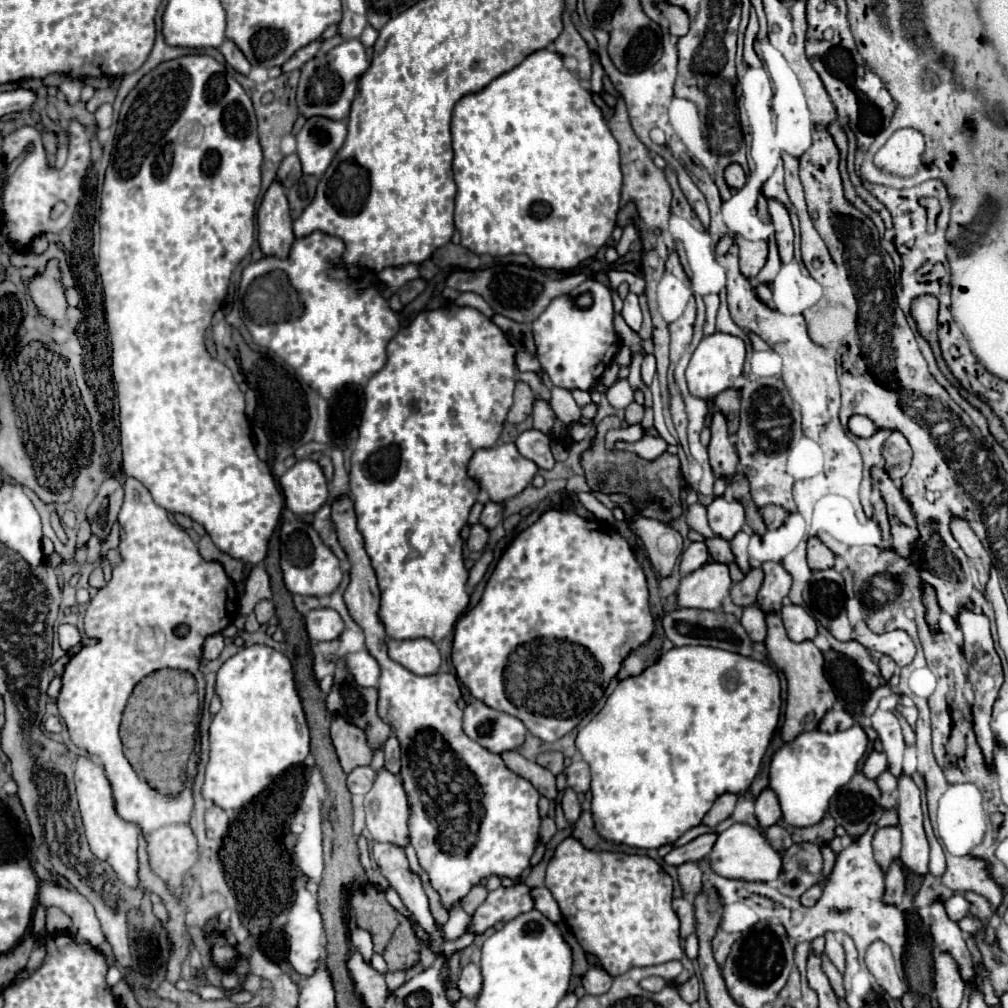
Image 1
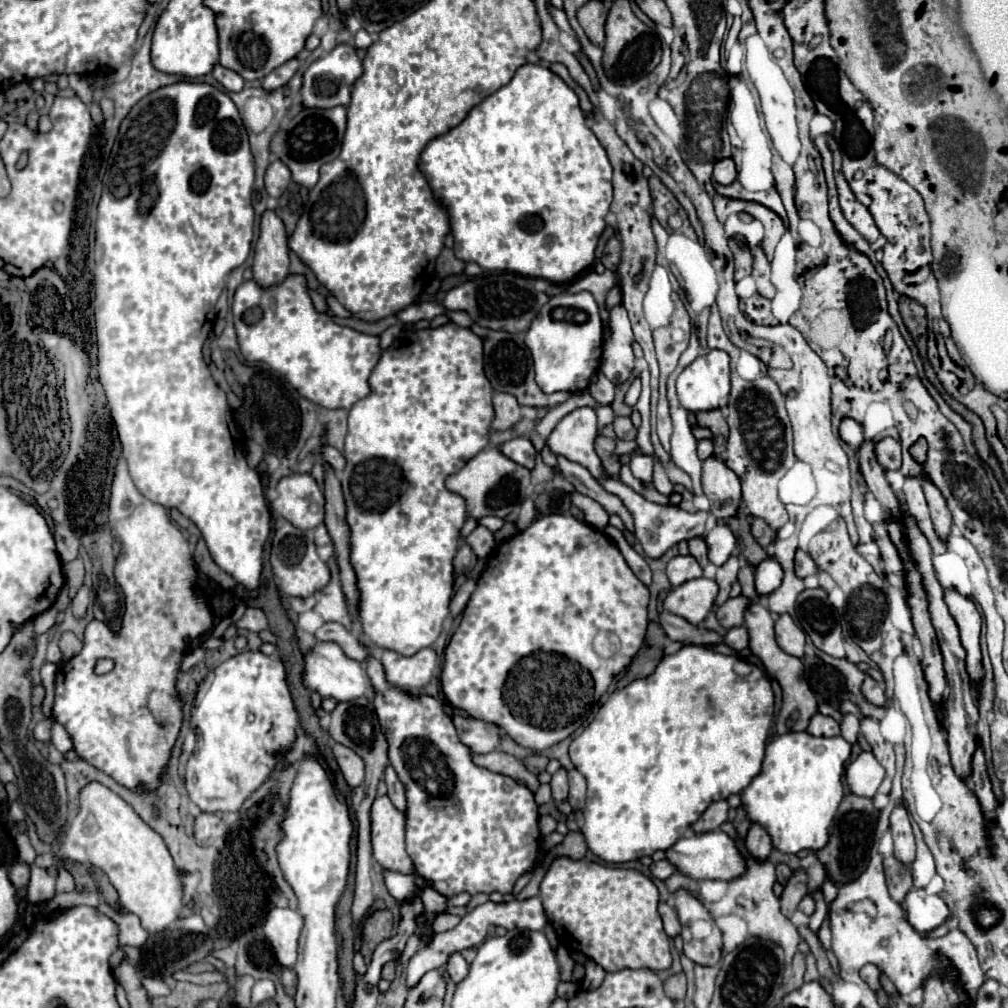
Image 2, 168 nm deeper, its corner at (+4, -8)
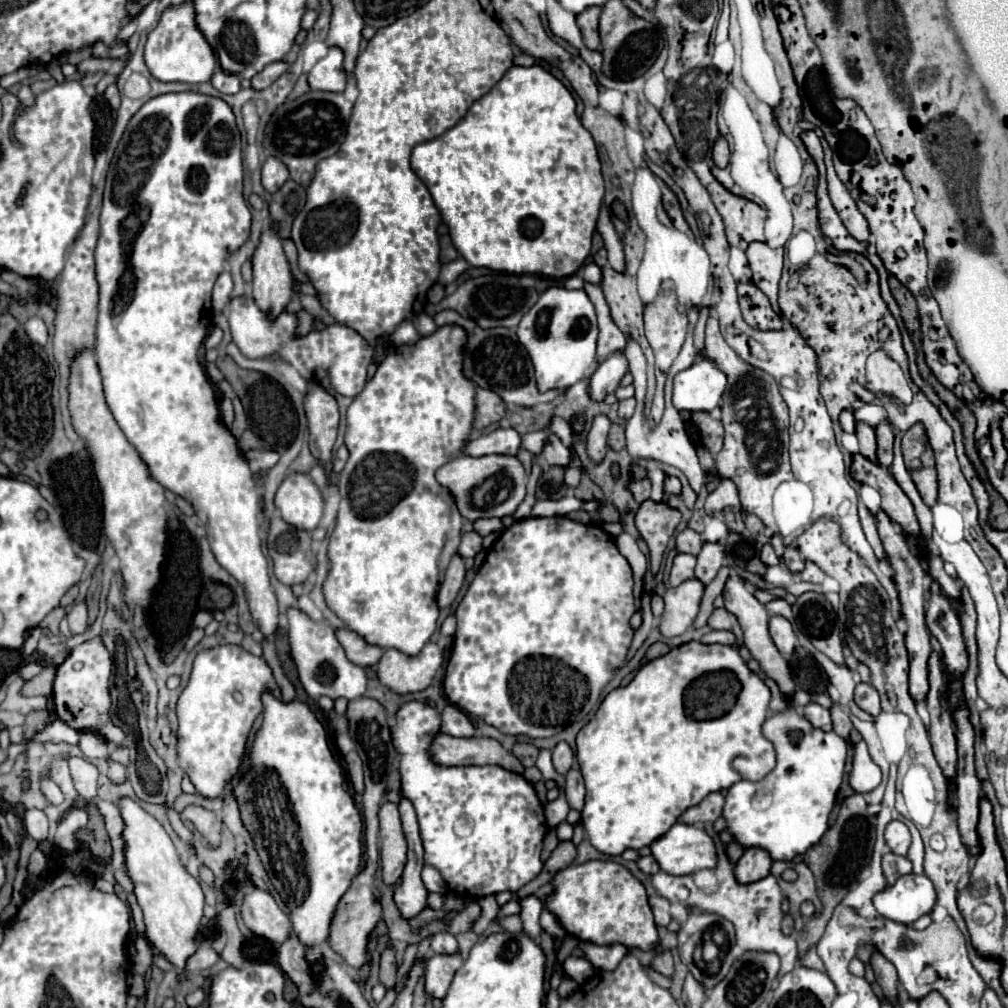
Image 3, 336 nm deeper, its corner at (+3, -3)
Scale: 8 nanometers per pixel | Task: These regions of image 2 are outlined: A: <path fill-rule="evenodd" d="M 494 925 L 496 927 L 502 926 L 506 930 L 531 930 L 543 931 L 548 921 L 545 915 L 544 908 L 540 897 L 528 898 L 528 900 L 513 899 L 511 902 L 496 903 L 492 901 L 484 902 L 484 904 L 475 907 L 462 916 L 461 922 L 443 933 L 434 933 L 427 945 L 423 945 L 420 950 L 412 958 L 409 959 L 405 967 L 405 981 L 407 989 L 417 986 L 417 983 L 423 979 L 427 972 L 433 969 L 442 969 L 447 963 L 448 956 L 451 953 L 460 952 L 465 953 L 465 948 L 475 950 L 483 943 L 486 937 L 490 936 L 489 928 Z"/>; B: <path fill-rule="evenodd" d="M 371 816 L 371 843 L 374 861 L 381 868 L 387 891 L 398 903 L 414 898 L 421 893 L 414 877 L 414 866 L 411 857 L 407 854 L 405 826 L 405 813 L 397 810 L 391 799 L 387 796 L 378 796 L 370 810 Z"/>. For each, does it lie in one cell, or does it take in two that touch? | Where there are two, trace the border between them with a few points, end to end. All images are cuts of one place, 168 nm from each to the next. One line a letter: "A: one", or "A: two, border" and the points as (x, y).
A: one
B: two, border (381, 870), (387, 869), (413, 875)

